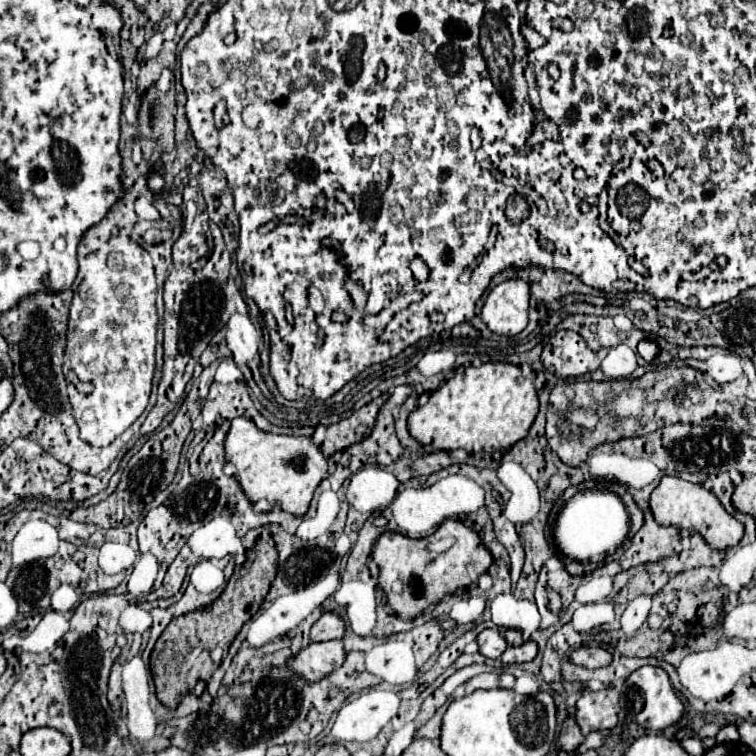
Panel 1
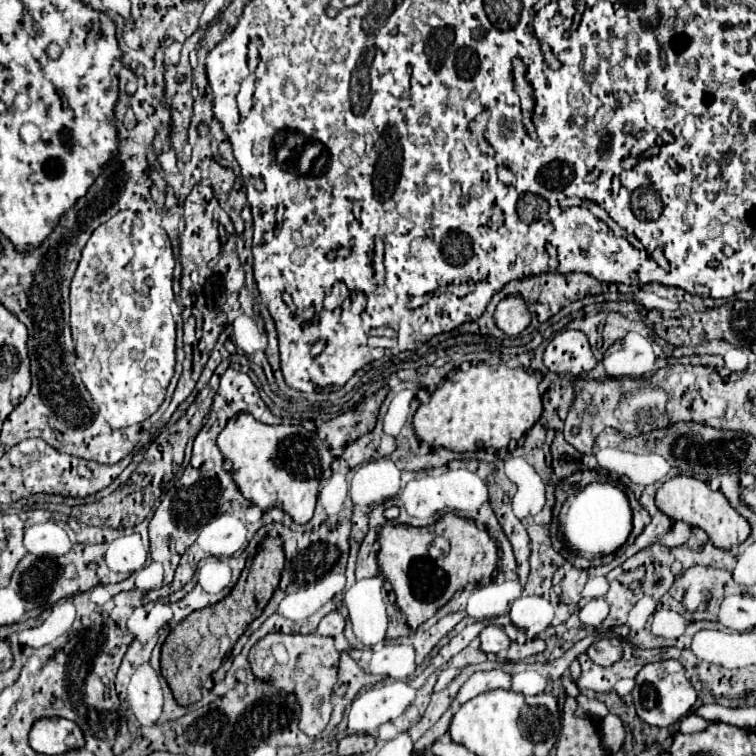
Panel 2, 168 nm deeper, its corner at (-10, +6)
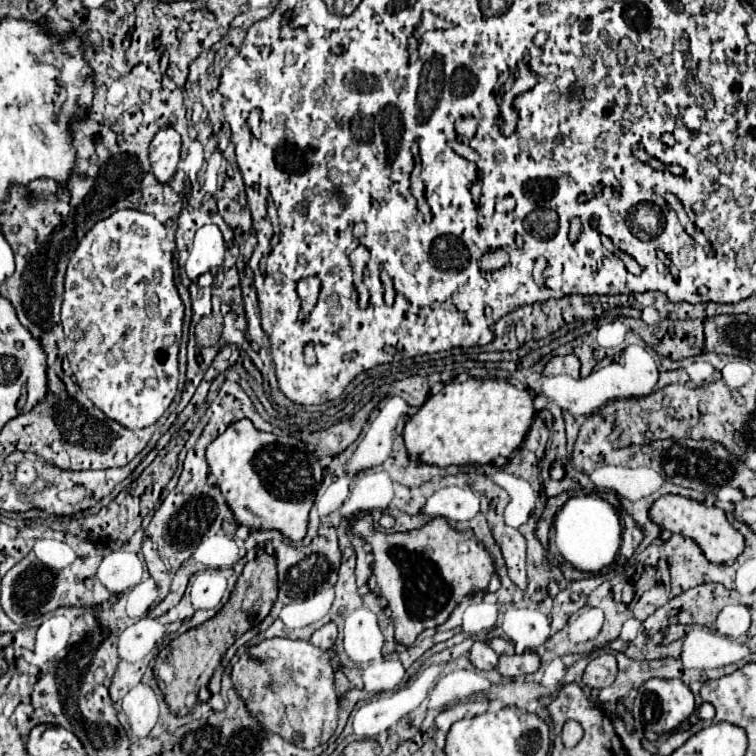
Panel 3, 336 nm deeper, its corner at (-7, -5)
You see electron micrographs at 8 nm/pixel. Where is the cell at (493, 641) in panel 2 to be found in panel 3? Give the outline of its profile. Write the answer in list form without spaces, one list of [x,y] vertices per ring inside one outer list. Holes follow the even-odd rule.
[[[475,642],[471,652],[469,652],[469,660],[475,668],[479,670],[493,670],[497,668],[497,654],[489,648],[487,642]]]

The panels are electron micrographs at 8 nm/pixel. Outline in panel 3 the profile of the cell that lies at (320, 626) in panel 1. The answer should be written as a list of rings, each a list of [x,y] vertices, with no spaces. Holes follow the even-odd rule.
[[[331,622],[331,624],[325,624],[325,626],[321,626],[319,630],[313,632],[311,644],[321,648],[321,650],[329,650],[329,648],[333,648],[335,638],[337,638],[337,626]]]

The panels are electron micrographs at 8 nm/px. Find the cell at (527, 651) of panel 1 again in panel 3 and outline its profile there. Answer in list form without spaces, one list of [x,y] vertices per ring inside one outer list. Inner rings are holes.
[[[525,652],[521,656],[499,656],[497,670],[505,678],[517,678],[531,674],[539,668],[539,656],[535,652]]]

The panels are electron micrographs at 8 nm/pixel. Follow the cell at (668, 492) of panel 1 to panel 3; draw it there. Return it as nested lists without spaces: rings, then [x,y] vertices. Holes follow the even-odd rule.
[[[667,494],[667,496],[661,496],[653,502],[653,506],[649,510],[649,518],[659,528],[683,534],[683,536],[691,538],[693,542],[697,542],[709,562],[729,564],[731,560],[735,560],[743,552],[743,536],[727,522],[725,512],[717,506],[705,506],[705,504],[689,500],[685,496]]]

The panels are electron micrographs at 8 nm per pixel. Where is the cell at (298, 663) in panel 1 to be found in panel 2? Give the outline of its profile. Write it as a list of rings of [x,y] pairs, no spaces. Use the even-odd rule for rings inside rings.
[[[270,633],[260,639],[250,649],[250,669],[258,679],[270,681],[274,687],[294,693],[302,707],[300,711],[300,729],[316,737],[330,719],[330,693],[336,683],[340,653],[334,647],[332,637],[322,635],[284,635],[284,633]]]

